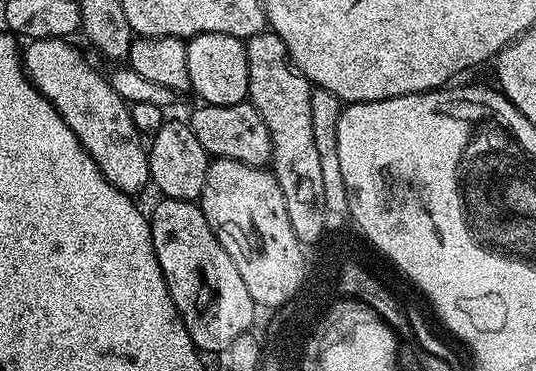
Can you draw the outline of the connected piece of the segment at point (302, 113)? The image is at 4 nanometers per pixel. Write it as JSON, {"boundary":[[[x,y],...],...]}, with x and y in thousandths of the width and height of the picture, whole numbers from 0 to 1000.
{"boundary":[[[491,84],[457,102],[459,156],[463,159],[463,272],[485,299],[485,321],[504,356],[507,375],[507,464],[522,493],[522,515],[530,526],[530,561],[537,569],[537,601],[545,601],[545,623],[565,663],[578,666],[584,650],[601,639],[608,617],[612,577],[606,563],[603,466],[597,461],[595,410],[590,407],[582,358],[582,232],[562,191],[549,178],[549,162],[537,148],[537,127],[530,127],[530,105],[509,84]]]}

